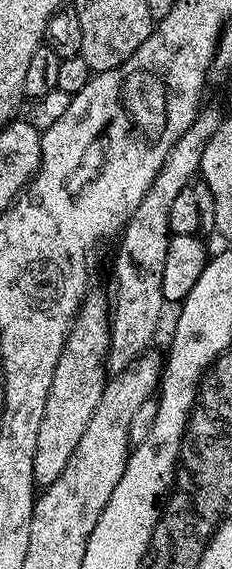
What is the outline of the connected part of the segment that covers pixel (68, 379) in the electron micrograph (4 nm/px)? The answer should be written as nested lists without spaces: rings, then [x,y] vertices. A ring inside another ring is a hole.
[[[88,294],[75,314],[71,331],[61,349],[57,369],[53,369],[53,385],[49,385],[49,397],[45,401],[45,417],[41,417],[41,430],[37,432],[37,449],[33,457],[33,473],[36,484],[46,488],[65,473],[73,449],[81,442],[81,436],[93,418],[93,409],[101,401],[103,386],[107,384],[109,368],[107,350],[111,336],[111,313],[108,296]]]

